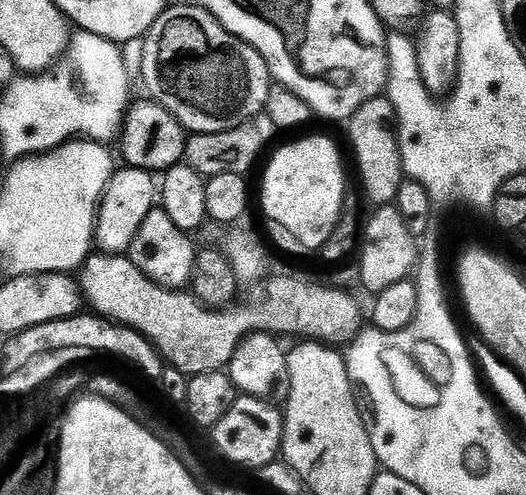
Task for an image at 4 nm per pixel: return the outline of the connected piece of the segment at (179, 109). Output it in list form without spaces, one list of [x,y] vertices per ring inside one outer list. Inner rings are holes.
[[[184,2],[178,8],[172,6],[165,7],[164,13],[154,22],[154,26],[149,28],[147,36],[143,37],[142,45],[144,49],[140,52],[140,76],[144,79],[144,84],[148,87],[147,94],[155,103],[165,108],[181,125],[185,133],[201,136],[202,134],[218,134],[228,129],[234,129],[238,125],[251,123],[261,115],[266,109],[270,93],[274,89],[274,81],[269,70],[268,63],[258,53],[252,45],[238,39],[236,35],[230,34],[220,23],[217,22],[204,8],[195,8],[190,2]]]

